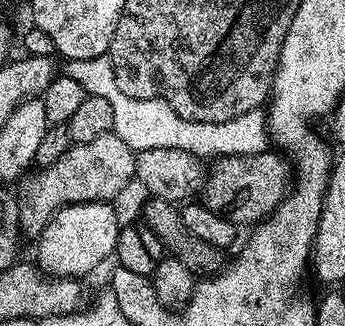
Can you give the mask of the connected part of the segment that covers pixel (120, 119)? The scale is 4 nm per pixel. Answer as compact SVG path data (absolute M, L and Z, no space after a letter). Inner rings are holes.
M110 56L67 61L65 67L67 67L66 76L77 79L77 83L85 87L88 95L105 99L113 106L113 132L134 151L173 147L181 151L189 151L200 159L244 157L268 152L267 114L262 108L245 111L245 115L237 115L237 119L225 119L225 123L197 123L189 119L181 119L181 115L177 115L177 111L173 111L173 107L169 107L169 103L165 103L159 97L133 99L121 92L117 87L117 79L113 75Z

